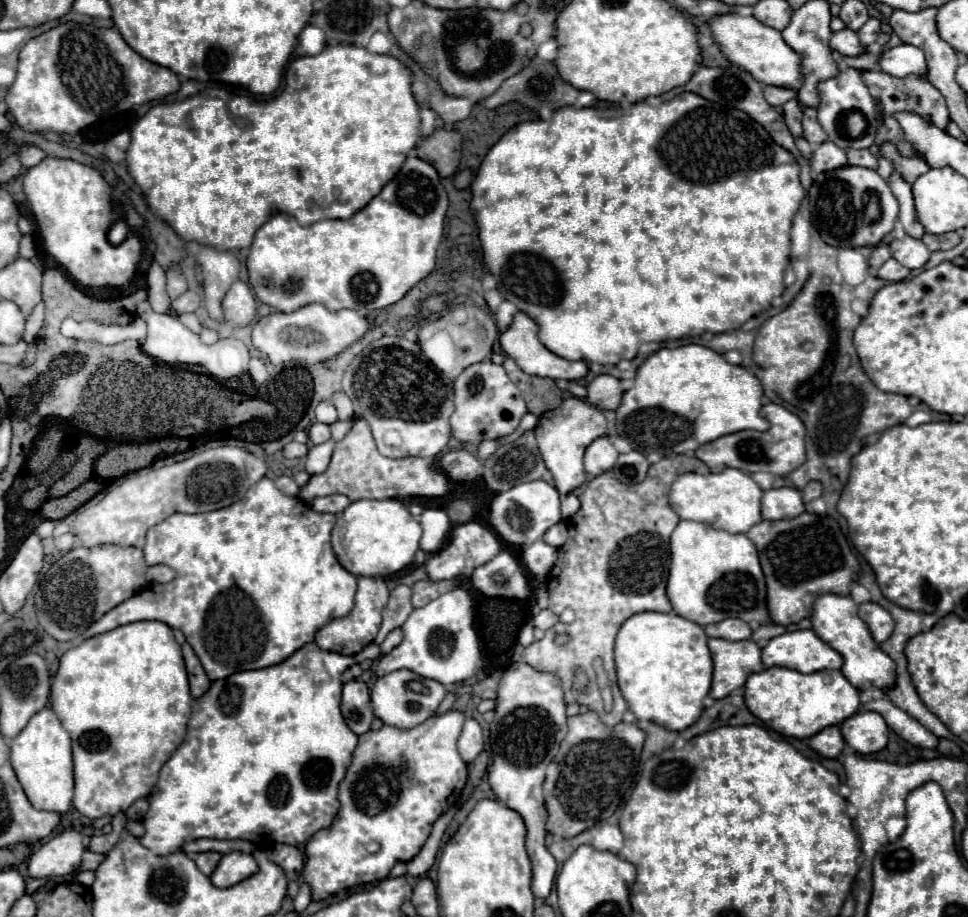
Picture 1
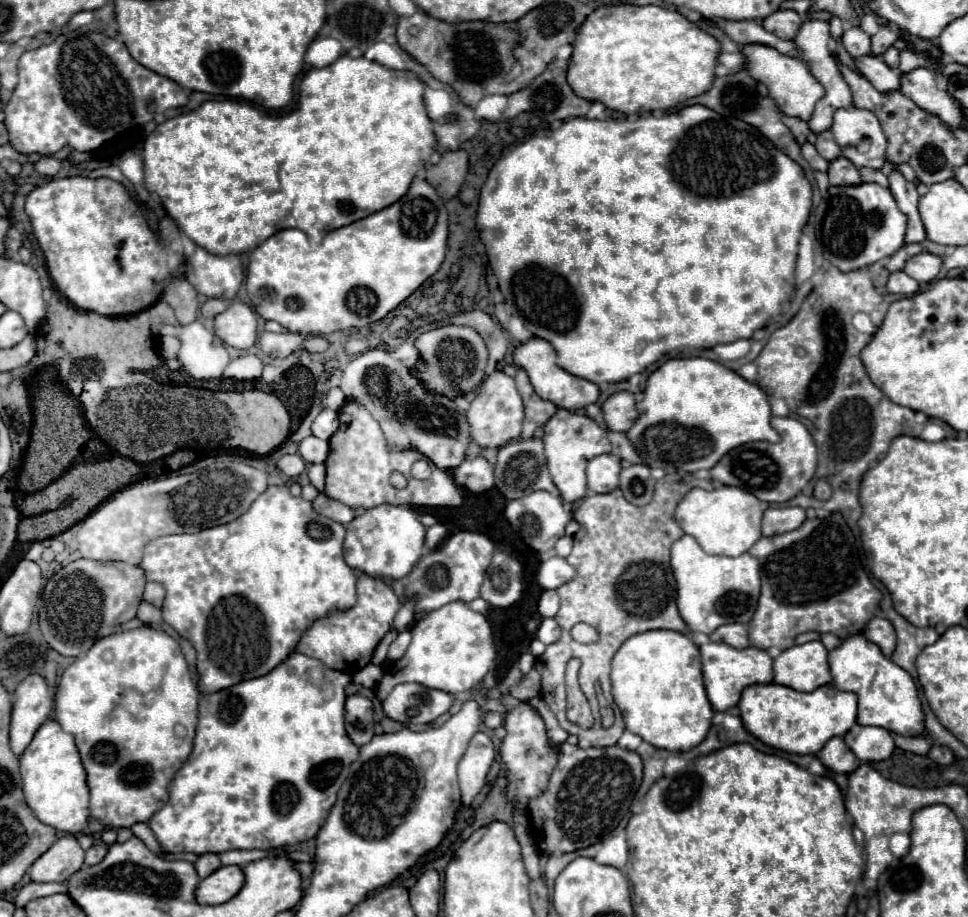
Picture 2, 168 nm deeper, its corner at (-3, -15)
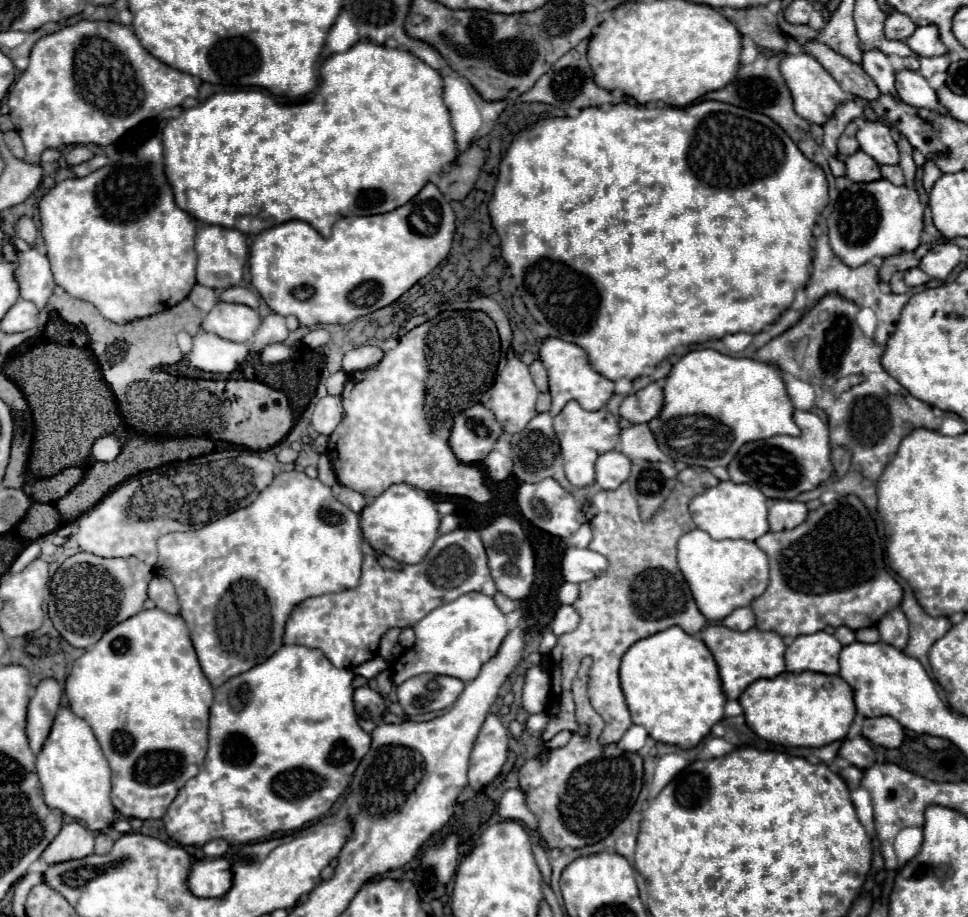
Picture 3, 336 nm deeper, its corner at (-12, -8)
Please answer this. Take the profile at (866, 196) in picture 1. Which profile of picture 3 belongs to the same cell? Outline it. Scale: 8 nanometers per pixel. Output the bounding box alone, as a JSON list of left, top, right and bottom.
[828,178,924,268]

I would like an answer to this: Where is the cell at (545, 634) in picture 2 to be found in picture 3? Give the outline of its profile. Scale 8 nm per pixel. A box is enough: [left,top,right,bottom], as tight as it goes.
[546,606,580,636]

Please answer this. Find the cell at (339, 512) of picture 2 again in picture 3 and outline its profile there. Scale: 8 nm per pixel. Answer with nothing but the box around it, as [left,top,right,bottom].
[332,484,366,514]

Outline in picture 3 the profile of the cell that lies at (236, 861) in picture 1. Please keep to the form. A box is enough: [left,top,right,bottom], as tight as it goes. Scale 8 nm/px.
[188,860,234,898]

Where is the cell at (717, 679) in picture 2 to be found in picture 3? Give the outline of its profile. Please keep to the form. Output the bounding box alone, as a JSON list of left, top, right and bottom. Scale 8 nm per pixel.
[702,624,786,700]

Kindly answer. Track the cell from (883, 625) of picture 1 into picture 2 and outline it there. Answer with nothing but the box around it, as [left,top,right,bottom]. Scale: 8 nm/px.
[863,617,895,657]

